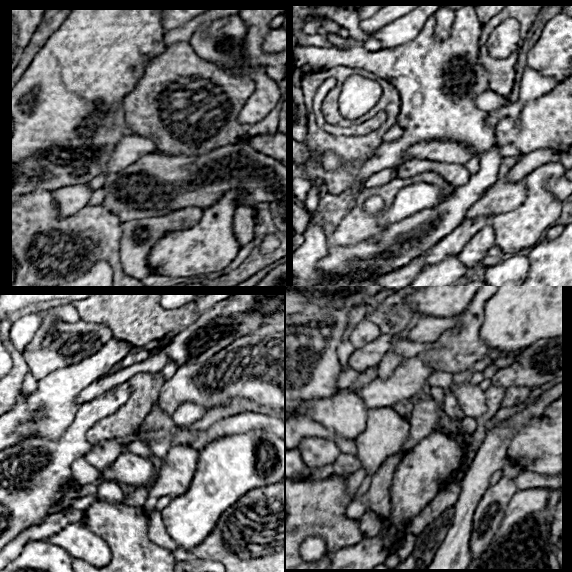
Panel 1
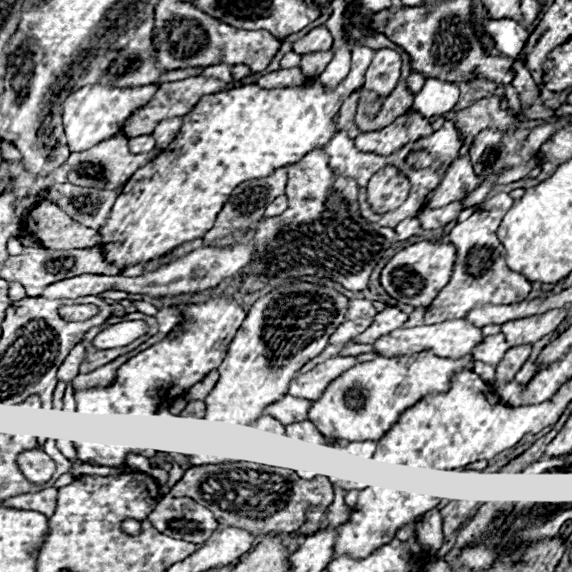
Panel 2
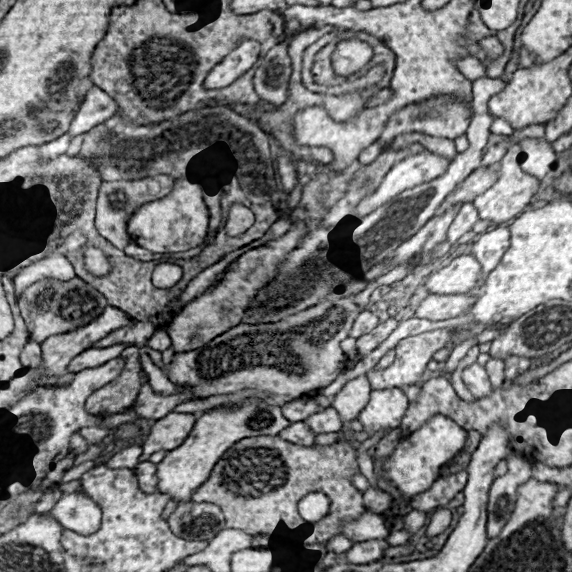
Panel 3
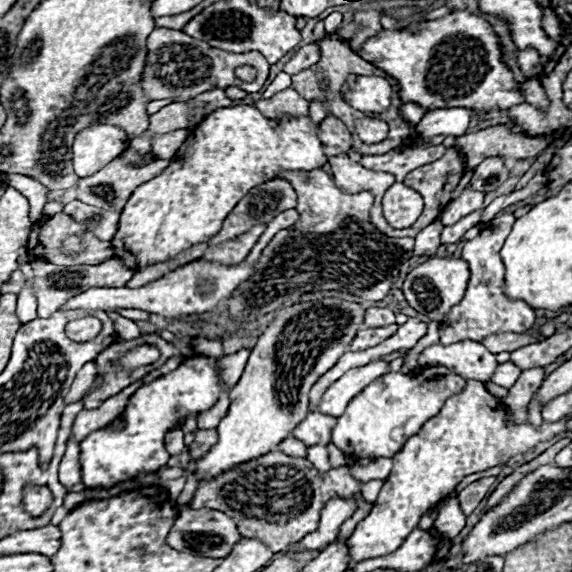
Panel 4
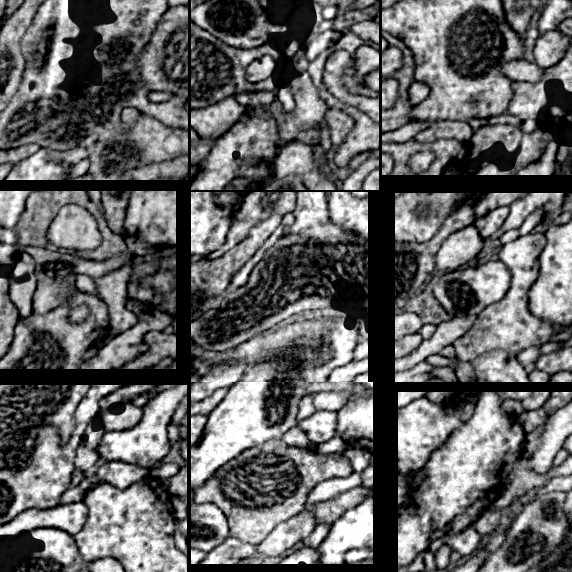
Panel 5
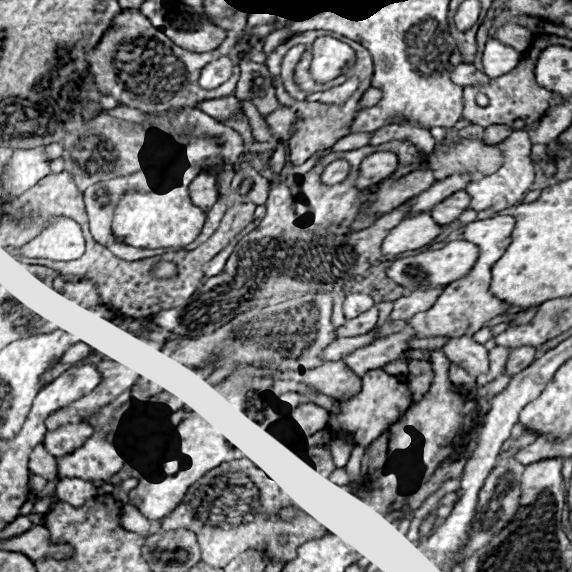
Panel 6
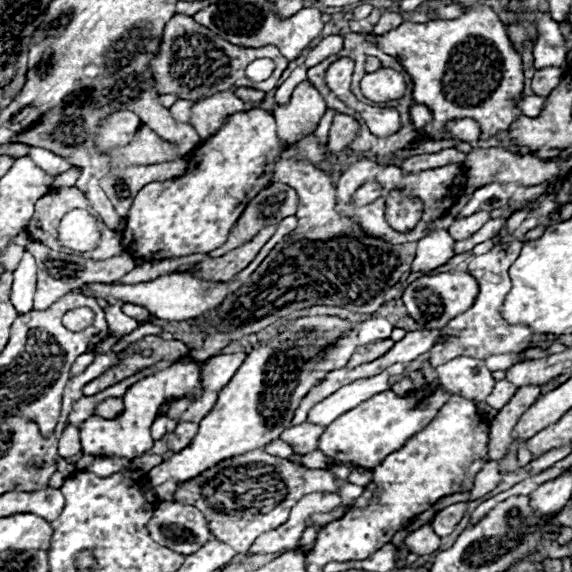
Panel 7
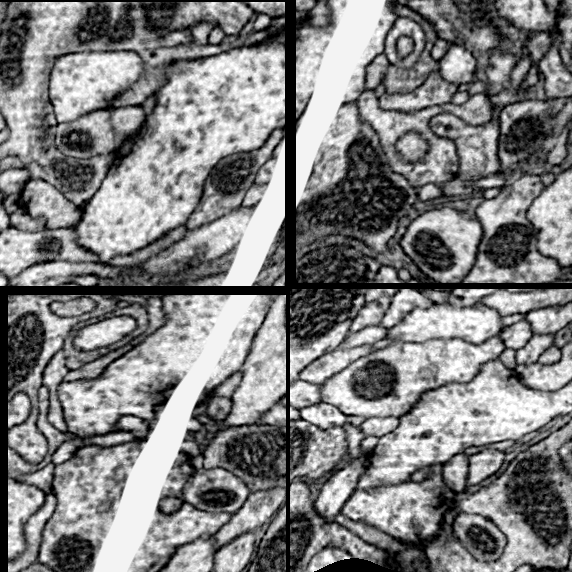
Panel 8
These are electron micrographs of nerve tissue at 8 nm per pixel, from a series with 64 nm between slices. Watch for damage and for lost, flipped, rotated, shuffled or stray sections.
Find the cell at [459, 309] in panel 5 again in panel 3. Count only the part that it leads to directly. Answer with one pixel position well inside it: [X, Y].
[462, 275]

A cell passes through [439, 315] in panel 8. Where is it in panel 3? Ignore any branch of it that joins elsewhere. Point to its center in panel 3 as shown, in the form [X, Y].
[475, 378]

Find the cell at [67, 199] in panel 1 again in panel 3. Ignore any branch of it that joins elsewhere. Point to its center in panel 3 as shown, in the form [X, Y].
[60, 146]

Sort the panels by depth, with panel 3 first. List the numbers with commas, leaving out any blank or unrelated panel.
3, 1, 6, 5, 7, 4, 2, 8

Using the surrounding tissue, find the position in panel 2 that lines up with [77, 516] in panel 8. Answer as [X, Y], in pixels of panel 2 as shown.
[76, 543]

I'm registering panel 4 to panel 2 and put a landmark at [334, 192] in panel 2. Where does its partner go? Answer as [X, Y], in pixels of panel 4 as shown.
[351, 206]

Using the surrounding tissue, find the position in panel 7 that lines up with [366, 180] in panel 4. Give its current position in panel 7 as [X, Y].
[371, 176]

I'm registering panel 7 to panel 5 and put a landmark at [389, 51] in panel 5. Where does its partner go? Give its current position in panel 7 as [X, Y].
[386, 74]

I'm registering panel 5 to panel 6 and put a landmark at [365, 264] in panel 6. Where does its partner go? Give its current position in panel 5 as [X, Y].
[419, 280]

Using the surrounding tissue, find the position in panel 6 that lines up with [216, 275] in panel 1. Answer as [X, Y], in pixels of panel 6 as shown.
[187, 249]

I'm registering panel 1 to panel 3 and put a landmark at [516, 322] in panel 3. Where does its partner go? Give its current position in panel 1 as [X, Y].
[519, 353]

